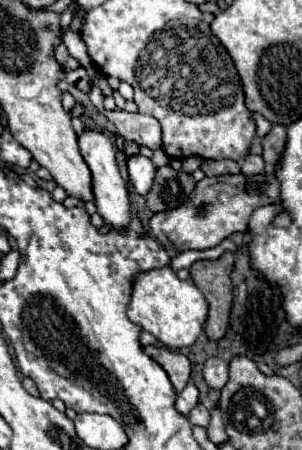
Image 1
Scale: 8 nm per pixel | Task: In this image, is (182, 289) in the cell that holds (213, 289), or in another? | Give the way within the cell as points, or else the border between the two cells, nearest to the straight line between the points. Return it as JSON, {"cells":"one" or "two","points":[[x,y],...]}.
{"cells":"two","points":[[190,279],[205,295],[208,302],[208,316],[203,334]]}

